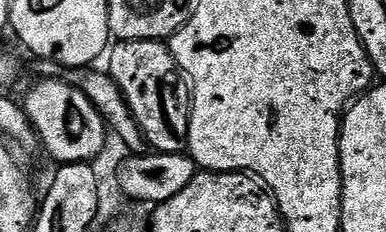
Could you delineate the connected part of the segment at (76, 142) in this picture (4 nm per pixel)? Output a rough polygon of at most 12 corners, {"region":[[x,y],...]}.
{"region":[[38,79],[23,107],[49,156],[87,164],[107,121],[63,79]]}

